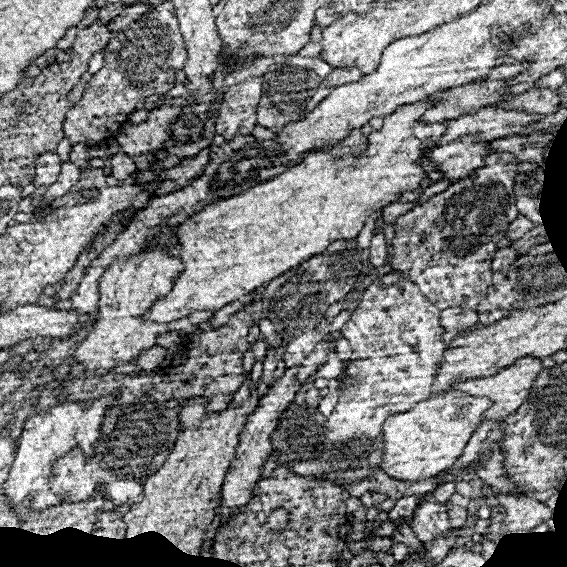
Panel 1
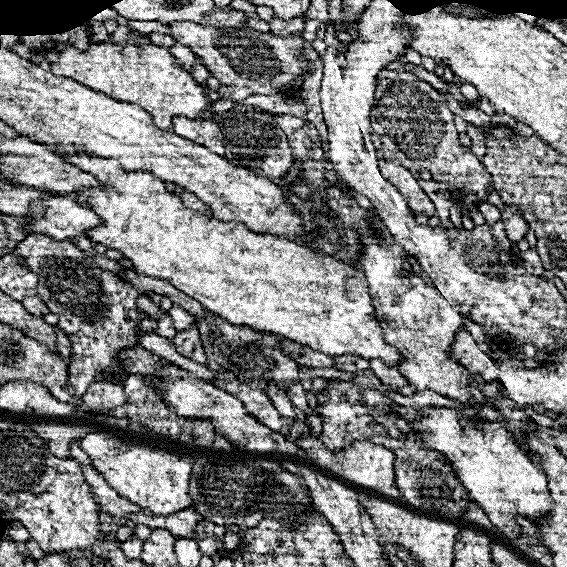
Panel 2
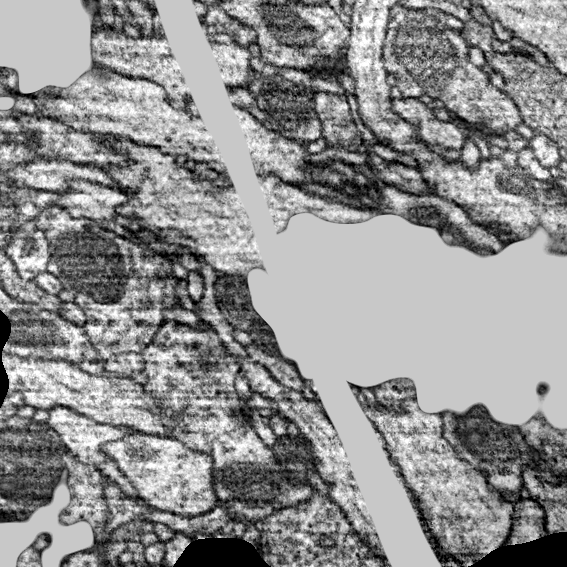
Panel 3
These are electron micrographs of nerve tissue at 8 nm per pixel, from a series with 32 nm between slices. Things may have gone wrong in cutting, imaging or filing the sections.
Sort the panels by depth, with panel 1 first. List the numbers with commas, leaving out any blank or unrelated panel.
1, 3, 2

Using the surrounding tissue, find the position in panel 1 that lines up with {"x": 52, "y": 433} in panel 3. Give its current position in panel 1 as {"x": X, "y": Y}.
{"x": 542, "y": 381}

